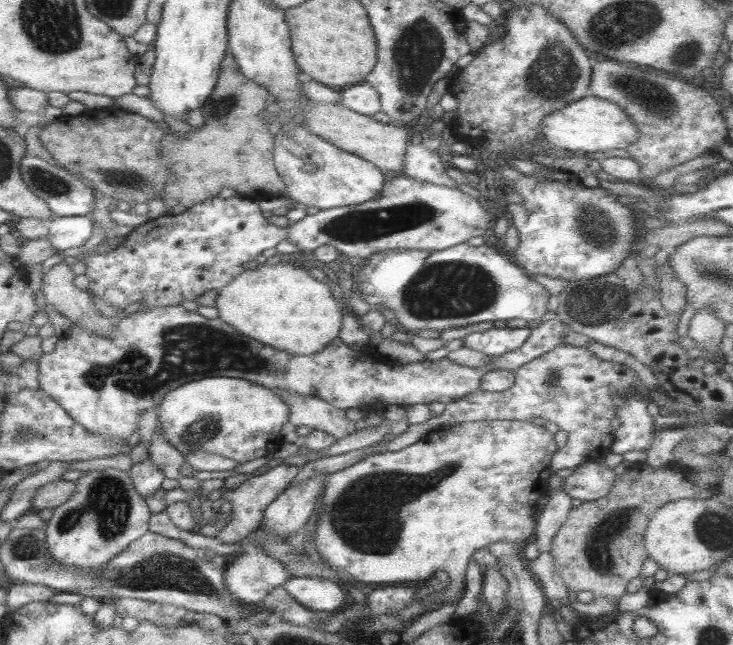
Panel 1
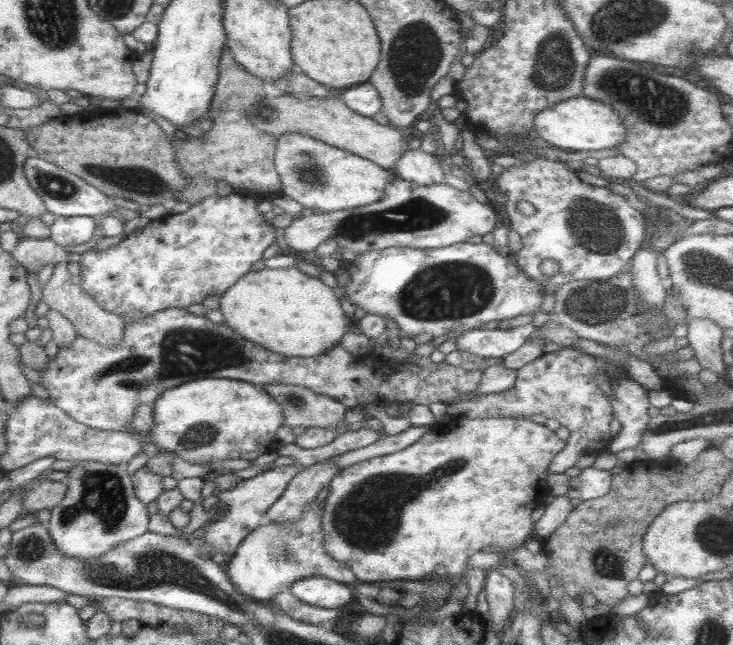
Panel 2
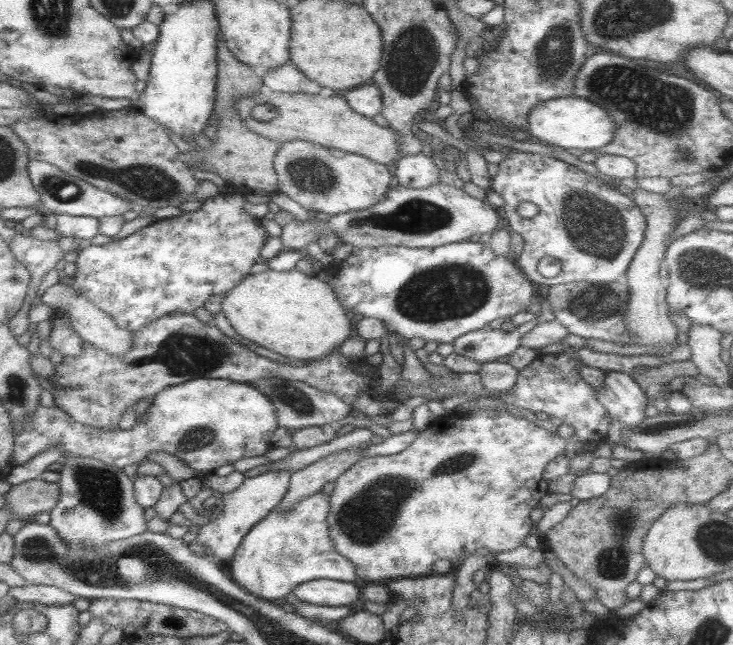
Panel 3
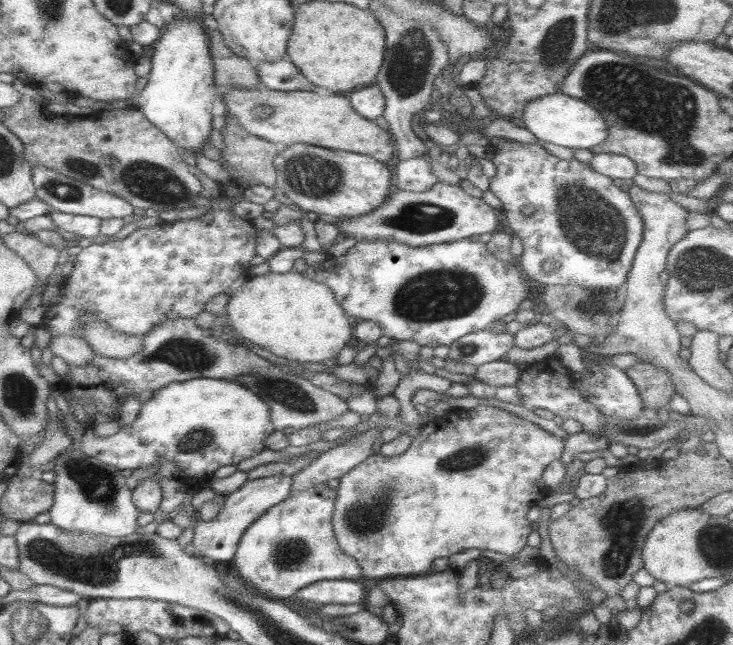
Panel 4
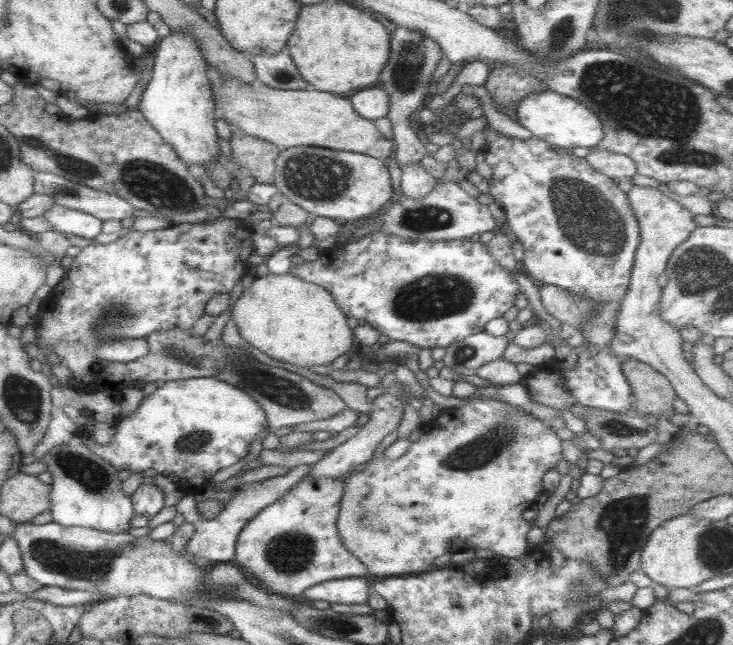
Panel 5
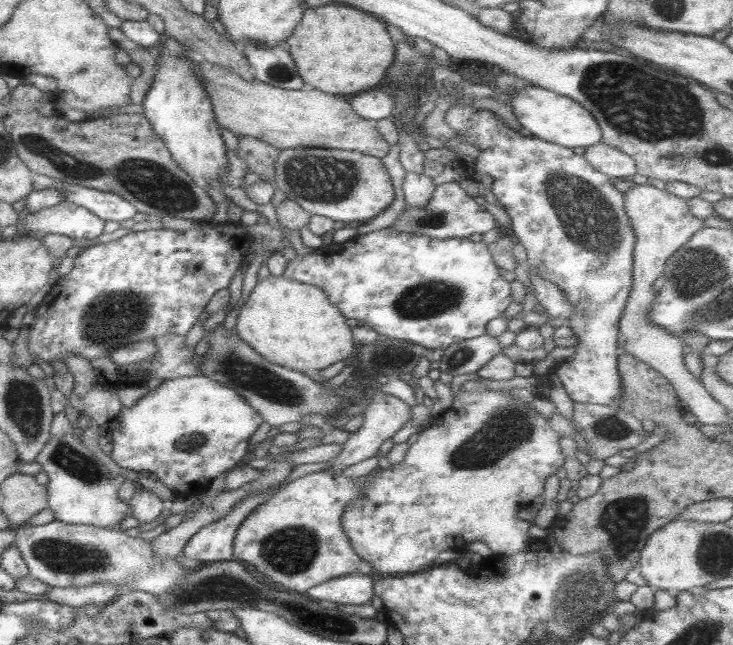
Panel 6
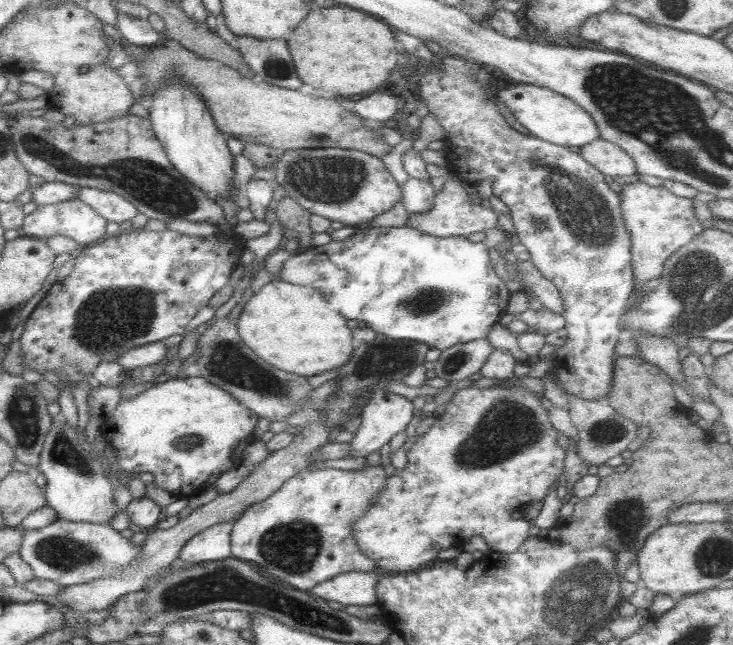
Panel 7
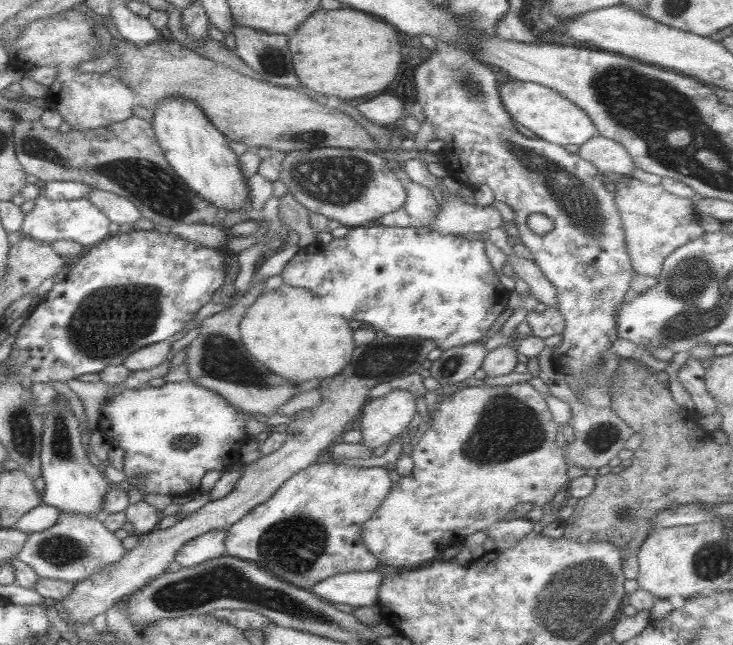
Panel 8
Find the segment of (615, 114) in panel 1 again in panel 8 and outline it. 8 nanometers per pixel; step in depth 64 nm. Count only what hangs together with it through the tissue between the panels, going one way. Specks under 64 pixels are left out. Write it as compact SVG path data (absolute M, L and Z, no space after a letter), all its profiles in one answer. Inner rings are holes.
M509 80L498 86L498 92L501 104L511 120L515 124L521 124L545 142L563 147L566 144L581 145L596 134L595 127L585 111L545 86L534 82Z

